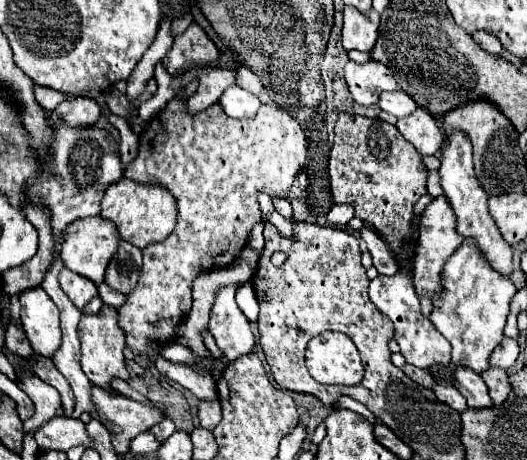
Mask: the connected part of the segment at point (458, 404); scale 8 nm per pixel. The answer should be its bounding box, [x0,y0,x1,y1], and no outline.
[433,385,467,413]

